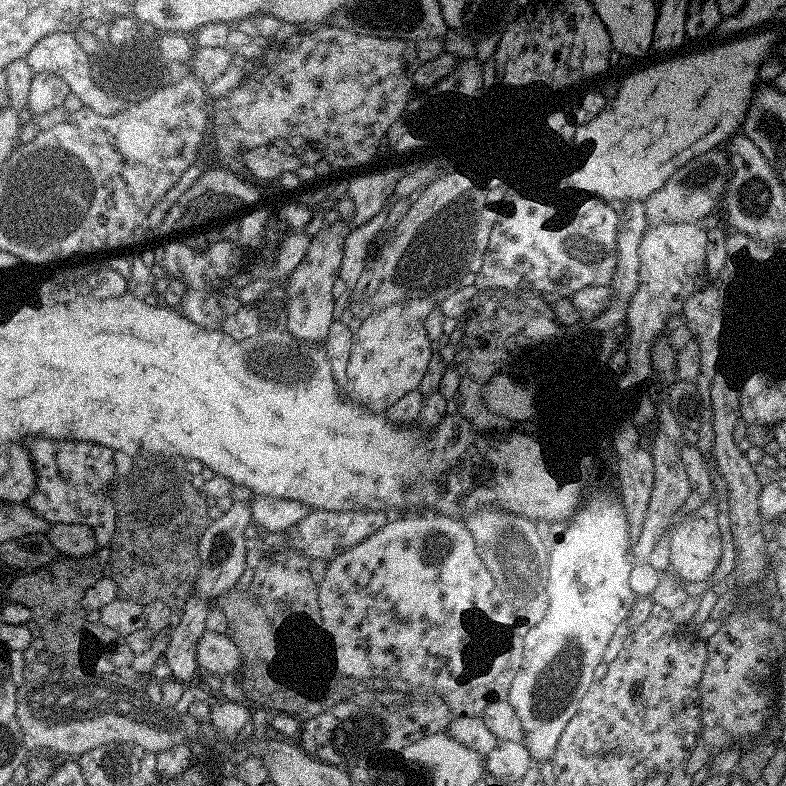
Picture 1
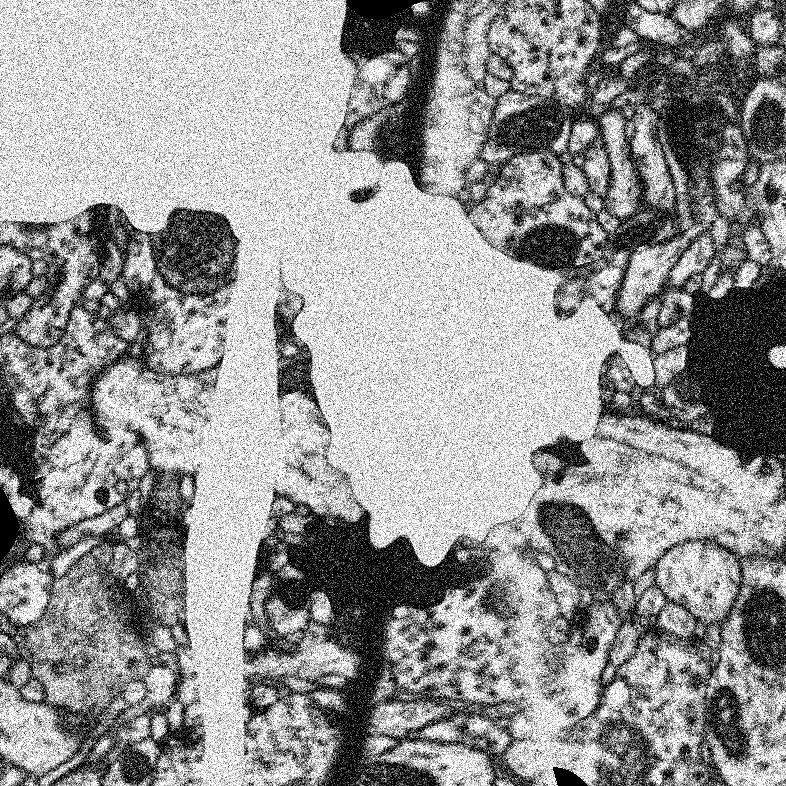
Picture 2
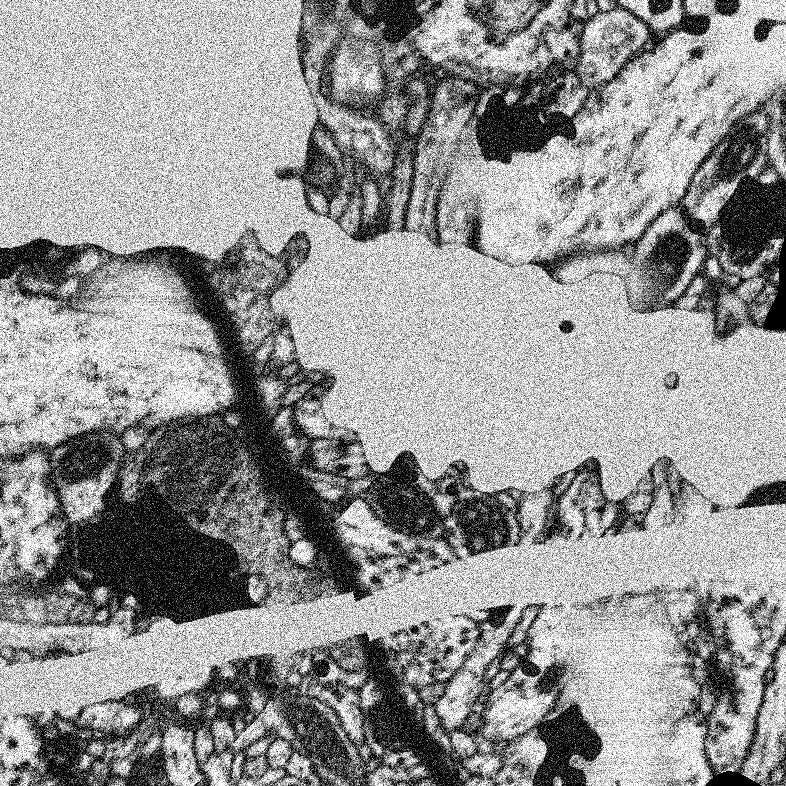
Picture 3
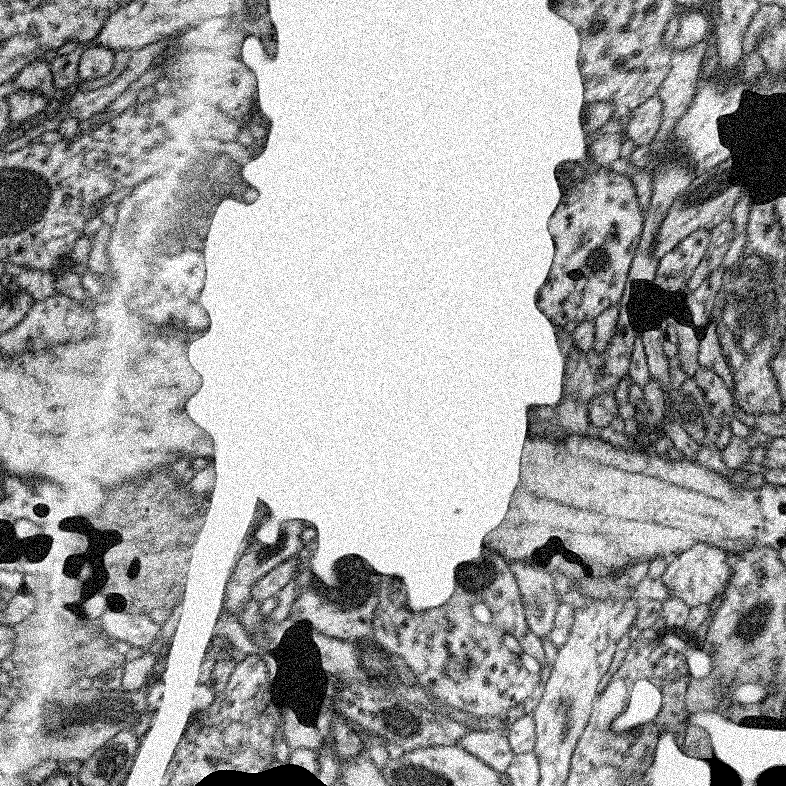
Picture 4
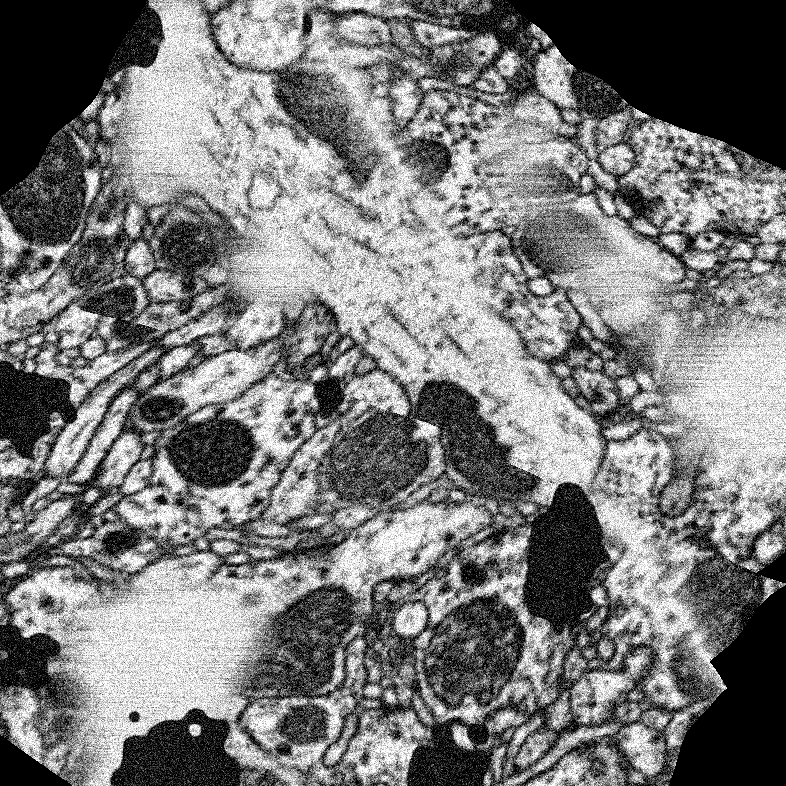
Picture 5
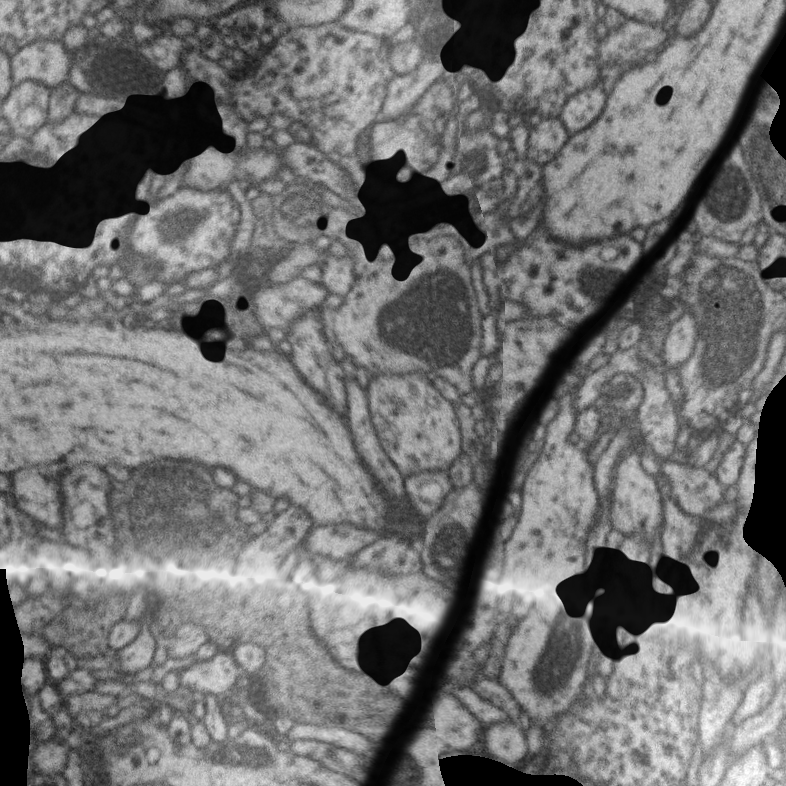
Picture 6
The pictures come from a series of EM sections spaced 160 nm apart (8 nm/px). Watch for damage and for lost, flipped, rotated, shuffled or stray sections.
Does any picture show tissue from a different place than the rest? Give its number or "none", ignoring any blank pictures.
none

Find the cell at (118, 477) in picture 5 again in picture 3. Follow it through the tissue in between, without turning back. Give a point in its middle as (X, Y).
(561, 97)

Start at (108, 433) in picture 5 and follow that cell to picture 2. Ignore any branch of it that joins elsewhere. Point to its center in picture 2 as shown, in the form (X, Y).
(697, 258)

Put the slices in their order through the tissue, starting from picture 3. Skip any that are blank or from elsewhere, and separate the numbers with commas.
3, 6, 1, 4, 2, 5

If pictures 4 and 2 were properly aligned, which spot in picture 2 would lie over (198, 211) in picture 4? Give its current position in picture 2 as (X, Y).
(210, 244)

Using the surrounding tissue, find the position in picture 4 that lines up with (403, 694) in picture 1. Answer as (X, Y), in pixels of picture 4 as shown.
(439, 696)

